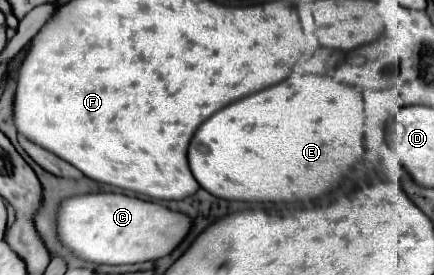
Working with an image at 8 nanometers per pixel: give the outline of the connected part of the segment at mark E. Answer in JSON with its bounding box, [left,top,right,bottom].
[187,74,365,202]

